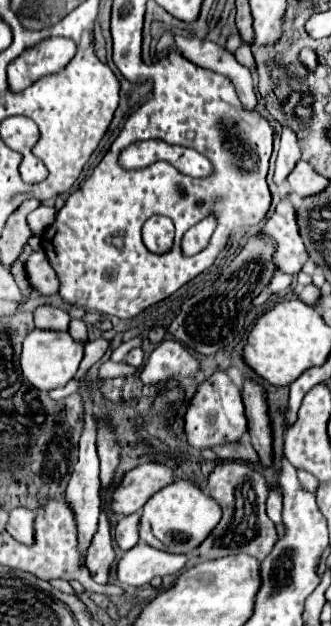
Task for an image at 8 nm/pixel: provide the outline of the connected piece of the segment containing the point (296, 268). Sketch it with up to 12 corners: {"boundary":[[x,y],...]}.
{"boundary":[[282,197],[262,232],[276,239],[276,267],[298,275],[310,259],[296,207]]}

